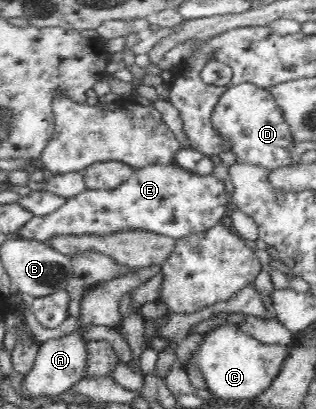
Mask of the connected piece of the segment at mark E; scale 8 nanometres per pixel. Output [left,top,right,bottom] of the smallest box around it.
[18,163,231,243]

